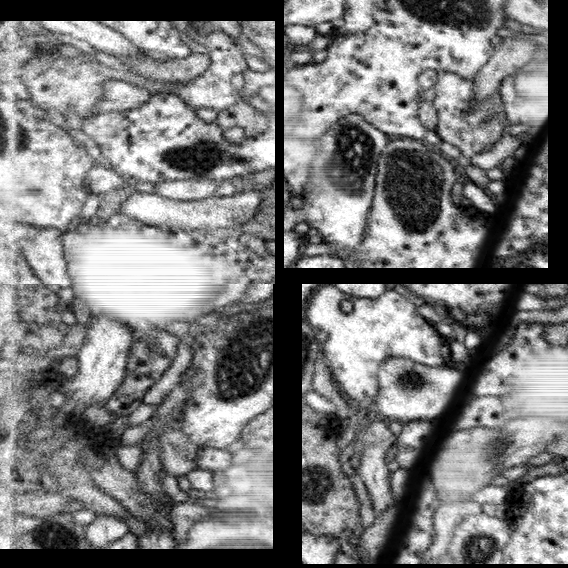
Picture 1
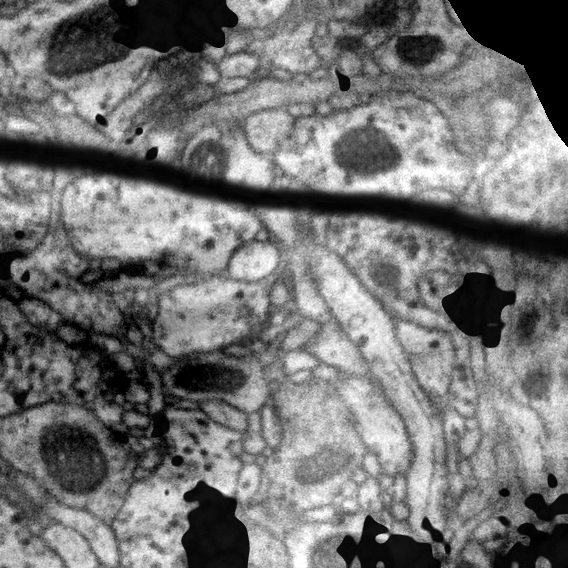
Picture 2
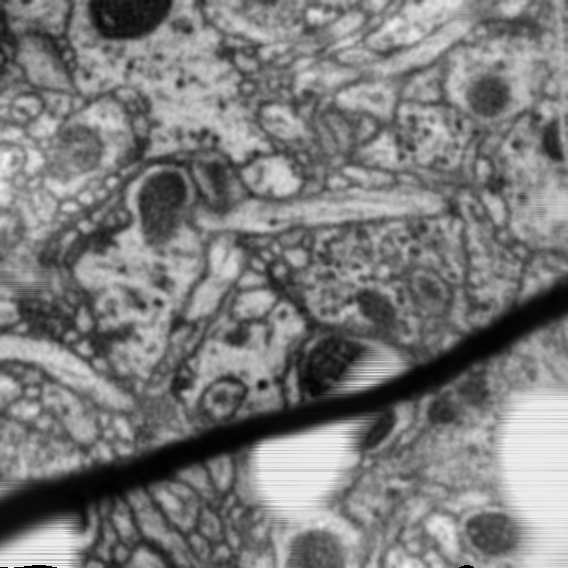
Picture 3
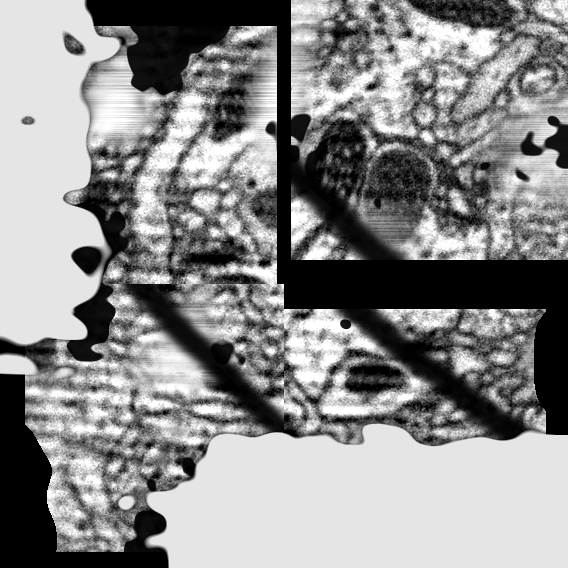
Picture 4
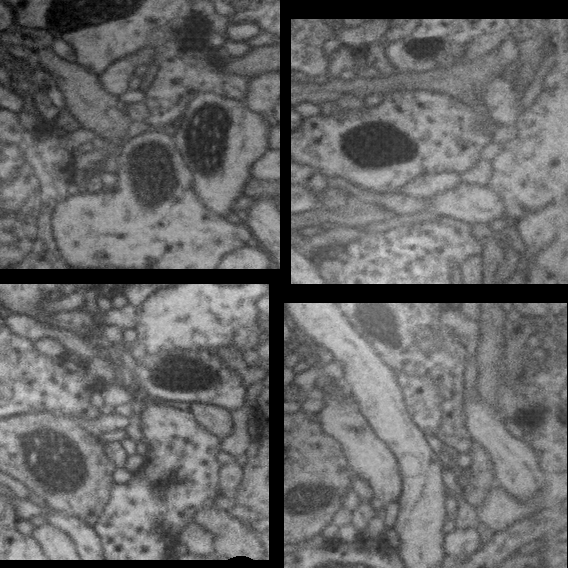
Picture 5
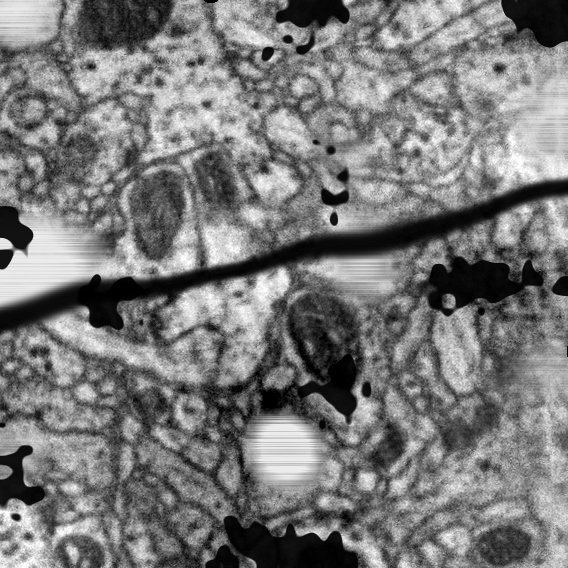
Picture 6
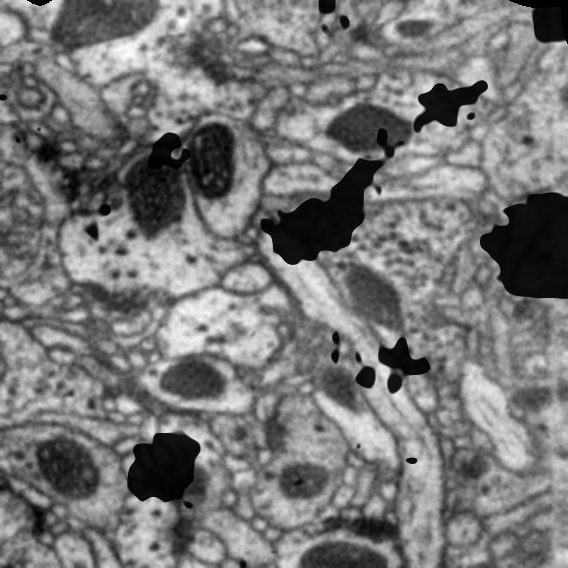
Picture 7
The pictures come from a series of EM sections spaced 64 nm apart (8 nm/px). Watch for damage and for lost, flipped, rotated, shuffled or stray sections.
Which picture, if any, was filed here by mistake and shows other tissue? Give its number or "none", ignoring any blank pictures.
none

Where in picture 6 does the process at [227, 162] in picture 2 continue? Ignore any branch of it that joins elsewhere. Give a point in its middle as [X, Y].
[218, 184]

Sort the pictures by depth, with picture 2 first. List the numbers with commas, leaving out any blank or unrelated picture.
2, 5, 7, 4, 1, 6, 3

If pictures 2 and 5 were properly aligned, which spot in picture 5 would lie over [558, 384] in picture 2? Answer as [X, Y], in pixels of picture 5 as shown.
[552, 423]

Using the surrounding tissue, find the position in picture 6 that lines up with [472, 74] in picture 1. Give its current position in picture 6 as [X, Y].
[91, 99]

